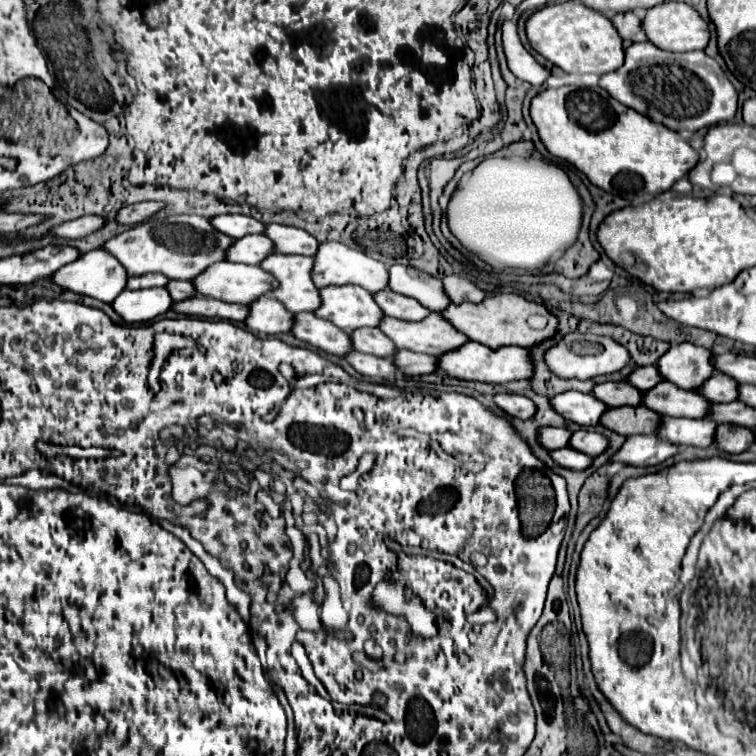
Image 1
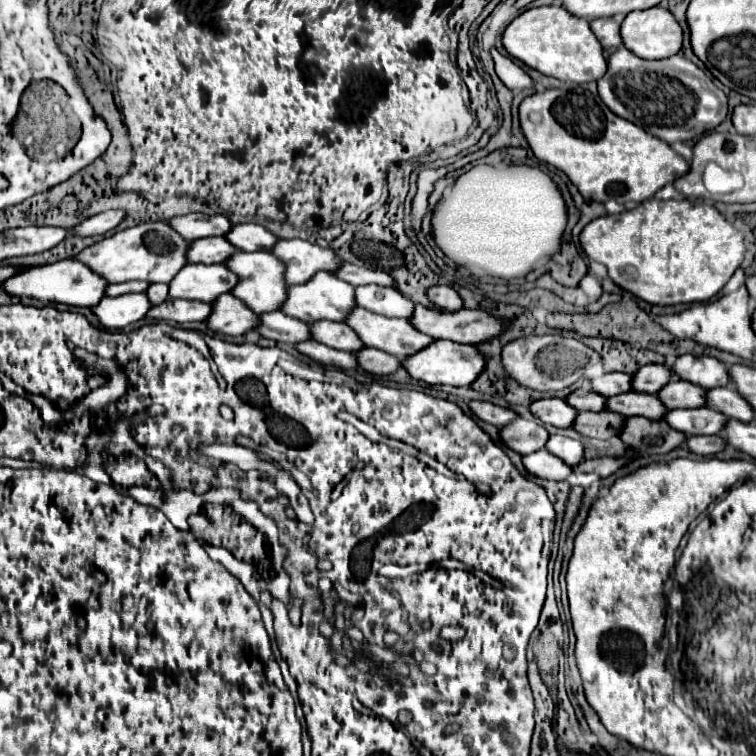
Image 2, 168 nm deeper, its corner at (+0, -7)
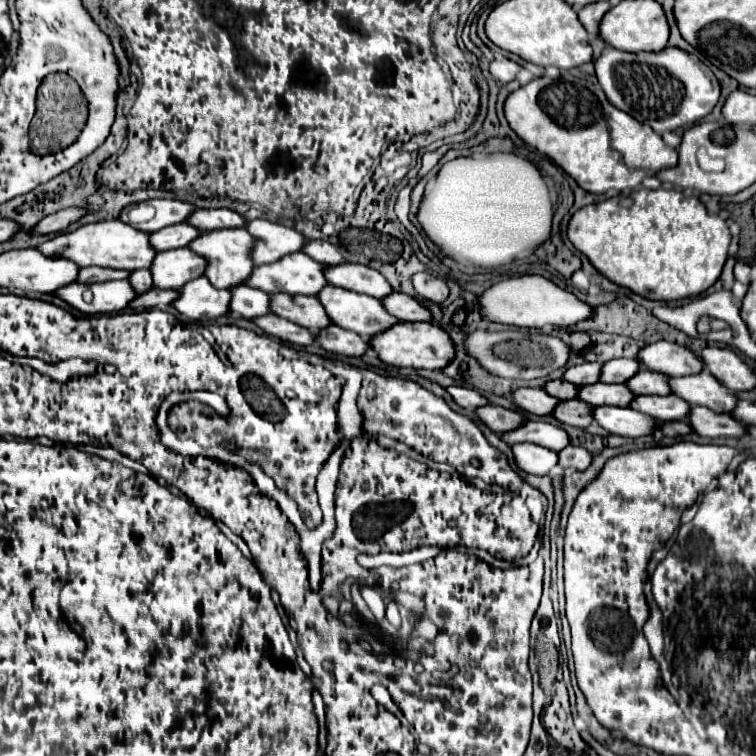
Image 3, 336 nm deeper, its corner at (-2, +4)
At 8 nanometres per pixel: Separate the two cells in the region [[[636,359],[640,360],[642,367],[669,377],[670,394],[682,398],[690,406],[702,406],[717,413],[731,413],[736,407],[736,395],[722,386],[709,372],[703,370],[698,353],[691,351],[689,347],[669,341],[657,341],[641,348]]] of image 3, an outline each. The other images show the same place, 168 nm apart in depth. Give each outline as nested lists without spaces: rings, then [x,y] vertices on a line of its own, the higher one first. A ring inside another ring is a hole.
[[[669,341],[645,345],[636,359],[640,360],[642,367],[667,377],[683,377],[703,371],[698,353]]]
[[[705,370],[689,376],[669,377],[668,383],[670,394],[682,398],[690,406],[702,406],[712,412],[731,413],[738,401],[733,392]]]

